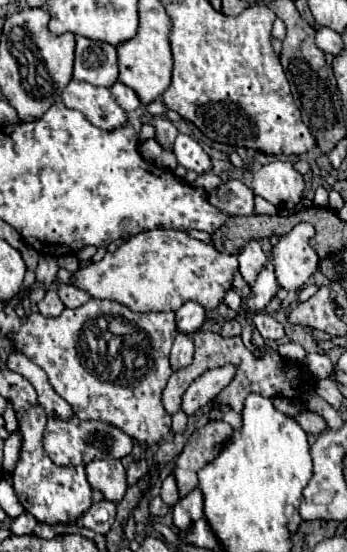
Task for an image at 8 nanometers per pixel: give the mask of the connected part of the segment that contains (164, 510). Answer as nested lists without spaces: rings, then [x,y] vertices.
[[[156,496],[156,498],[152,498],[152,500],[150,500],[150,514],[152,514],[152,516],[162,518],[162,516],[166,516],[168,512],[170,512],[170,508],[162,502],[162,498],[160,498],[160,496]]]

